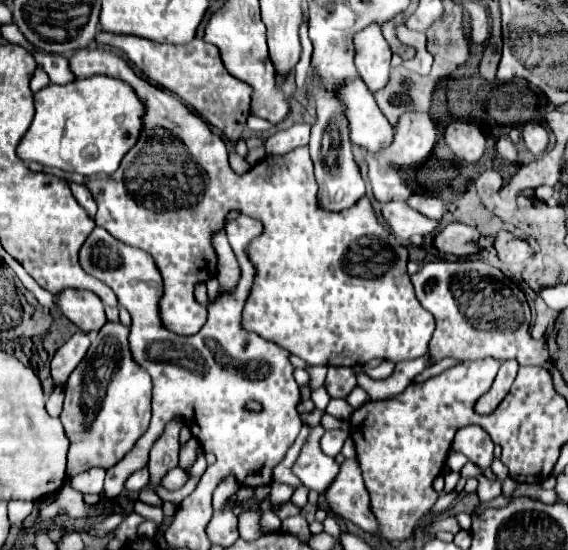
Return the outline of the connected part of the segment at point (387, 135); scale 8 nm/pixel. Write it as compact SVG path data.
M360 77L348 81L340 89L340 99L346 103L346 115L350 121L350 139L354 145L376 153L386 149L394 139L394 127L378 111L374 95L364 87Z

